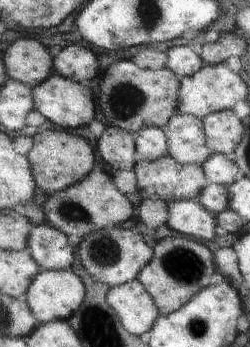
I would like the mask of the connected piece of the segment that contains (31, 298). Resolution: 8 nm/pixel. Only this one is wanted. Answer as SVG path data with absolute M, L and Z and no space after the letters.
M41 270L24 296L39 324L69 320L85 297L83 281L71 270Z

